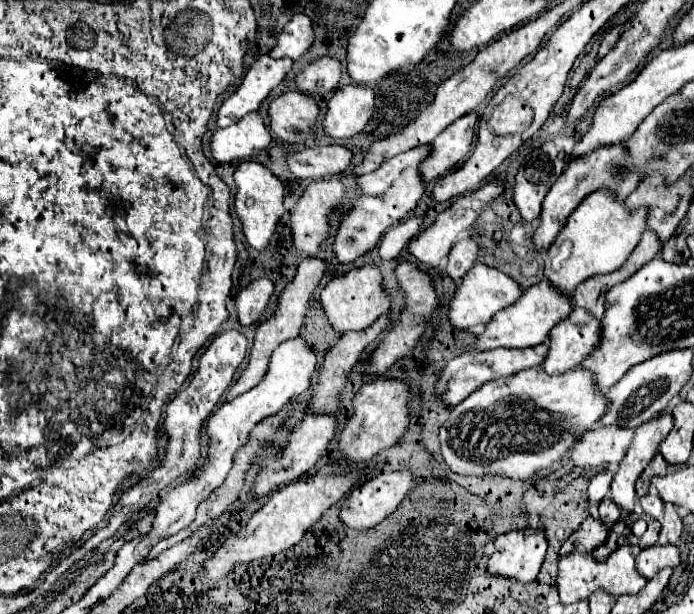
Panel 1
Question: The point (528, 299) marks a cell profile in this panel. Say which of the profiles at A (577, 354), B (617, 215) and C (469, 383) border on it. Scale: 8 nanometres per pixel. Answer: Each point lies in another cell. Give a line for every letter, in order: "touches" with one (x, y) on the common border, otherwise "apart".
A: touches (558, 323)
B: touches (556, 287)
C: touches (509, 347)

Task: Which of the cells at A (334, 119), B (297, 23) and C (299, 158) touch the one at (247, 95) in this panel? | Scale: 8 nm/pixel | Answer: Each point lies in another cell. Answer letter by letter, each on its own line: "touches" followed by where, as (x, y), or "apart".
A: apart
B: touches (280, 57)
C: apart

